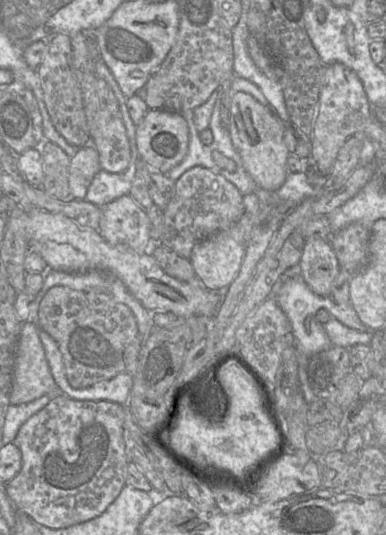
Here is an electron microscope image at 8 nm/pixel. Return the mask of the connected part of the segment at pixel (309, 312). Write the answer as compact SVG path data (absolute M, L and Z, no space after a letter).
M301 274L285 278L285 281L280 286L275 295L276 301L283 310L287 318L290 320L295 338L295 348L297 351L298 361L298 378L299 385L307 404L311 404L317 399L313 393L307 376L308 361L314 354L327 350L333 346L331 343L324 325L315 317L319 309L326 309L332 317L336 318L345 326L355 329L359 332L370 332L368 328L361 322L355 309L350 303L337 304L331 296L319 296L315 294L305 283Z

